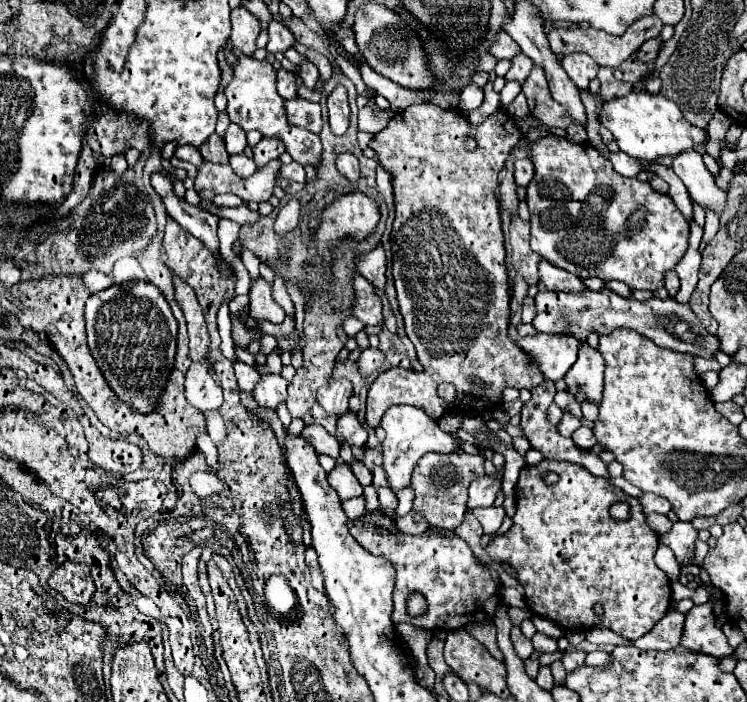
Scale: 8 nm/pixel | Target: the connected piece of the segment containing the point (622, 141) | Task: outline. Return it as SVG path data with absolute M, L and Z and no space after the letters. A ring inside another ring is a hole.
M631 91L625 97L605 101L599 109L599 117L617 139L619 149L633 159L655 161L657 157L677 157L683 151L709 143L709 135L691 125L673 101L667 101L661 95L649 95L645 91Z

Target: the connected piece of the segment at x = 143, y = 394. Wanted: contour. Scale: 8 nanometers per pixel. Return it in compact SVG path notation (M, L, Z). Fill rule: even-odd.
M121 283L91 295L85 303L87 341L113 393L137 413L153 413L175 365L177 319L153 283Z

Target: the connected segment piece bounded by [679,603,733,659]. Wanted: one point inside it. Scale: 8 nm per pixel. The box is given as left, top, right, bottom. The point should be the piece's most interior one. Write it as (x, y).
(700, 635)

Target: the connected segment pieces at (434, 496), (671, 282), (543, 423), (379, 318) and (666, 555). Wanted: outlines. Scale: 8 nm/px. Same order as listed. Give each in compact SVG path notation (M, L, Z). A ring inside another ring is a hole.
M453 451L453 453L427 453L423 455L415 469L413 469L413 479L411 479L411 489L415 491L413 499L413 519L425 519L431 527L441 529L441 531L453 531L461 525L465 513L467 513L467 489L471 481L485 477L483 471L483 455L467 455L463 451Z
M667 271L667 275L665 275L665 289L669 291L669 295L671 297L675 297L677 295L677 291L679 291L679 275L677 275L677 271Z
M545 380L535 387L531 391L531 399L527 403L523 403L523 409L521 409L521 427L525 431L525 437L529 439L531 447L541 451L545 459L551 459L551 461L567 461L567 463L575 463L575 465L581 465L585 467L589 473L597 475L597 477L609 477L607 473L607 465L597 457L597 455L589 455L587 451L581 451L575 447L575 443L567 437L561 437L557 433L557 429L547 421L547 407L553 403L553 397L555 397L555 384L551 380Z
M355 275L355 289L357 289L357 301L355 301L355 317L363 321L365 325L383 325L383 305L375 289L367 279L361 275Z
M663 543L659 545L659 549L655 553L655 563L657 563L659 569L663 569L667 573L667 577L671 581L677 581L677 577L679 577L679 563L677 563L673 551L667 545L663 545Z

